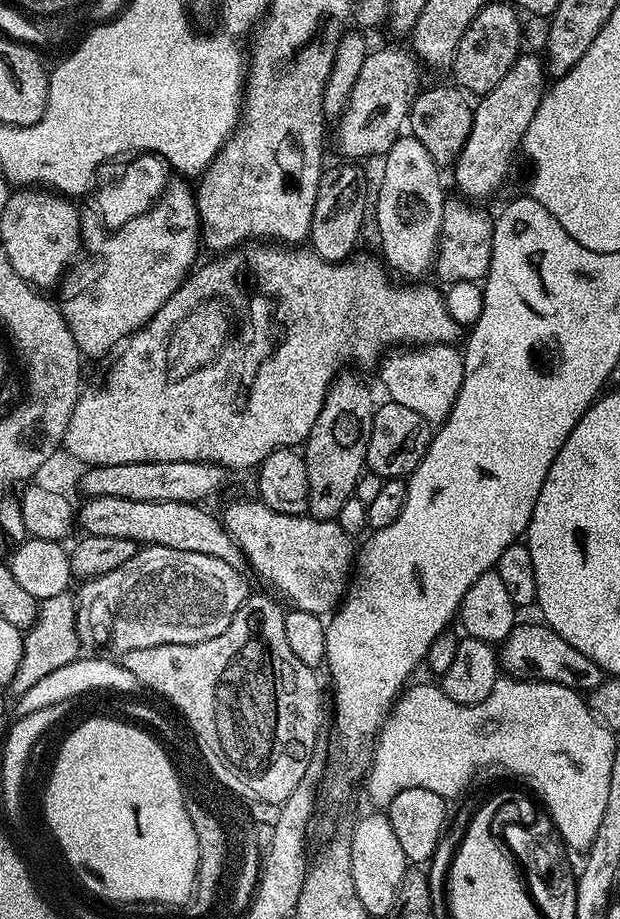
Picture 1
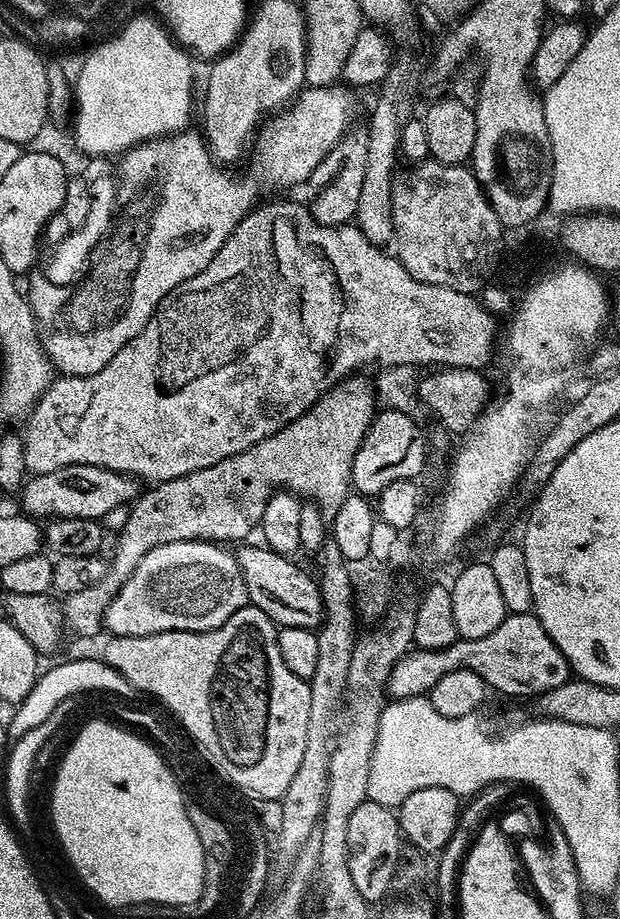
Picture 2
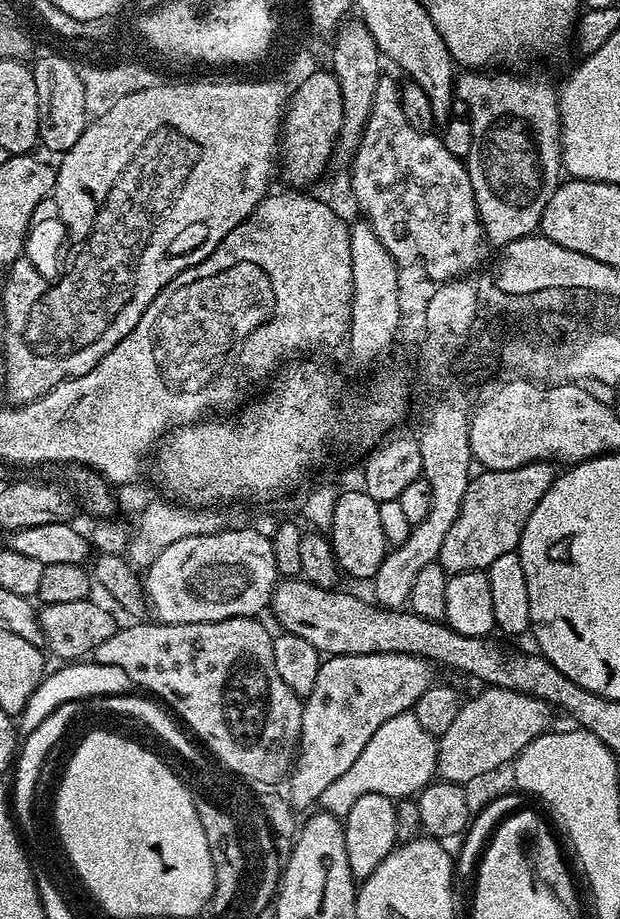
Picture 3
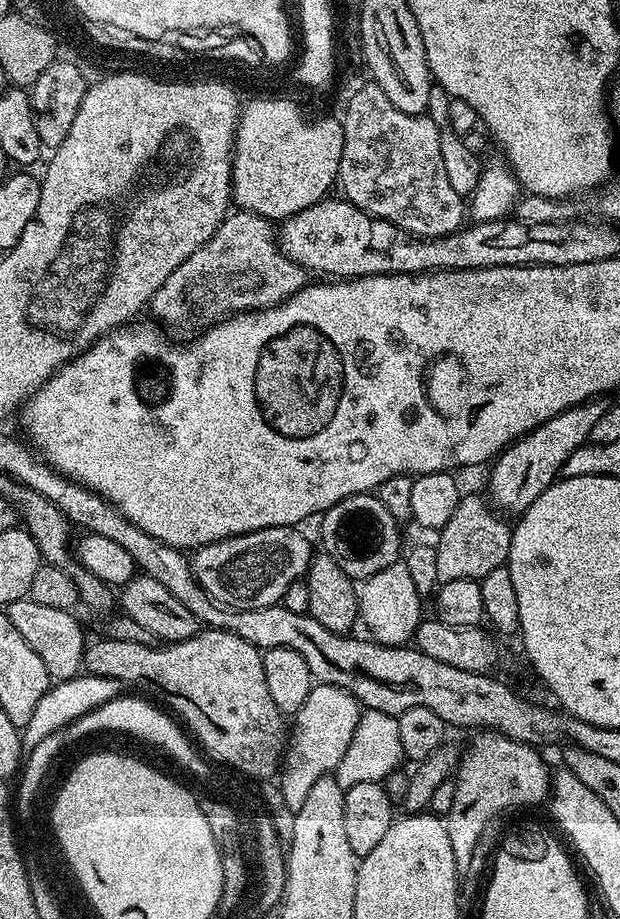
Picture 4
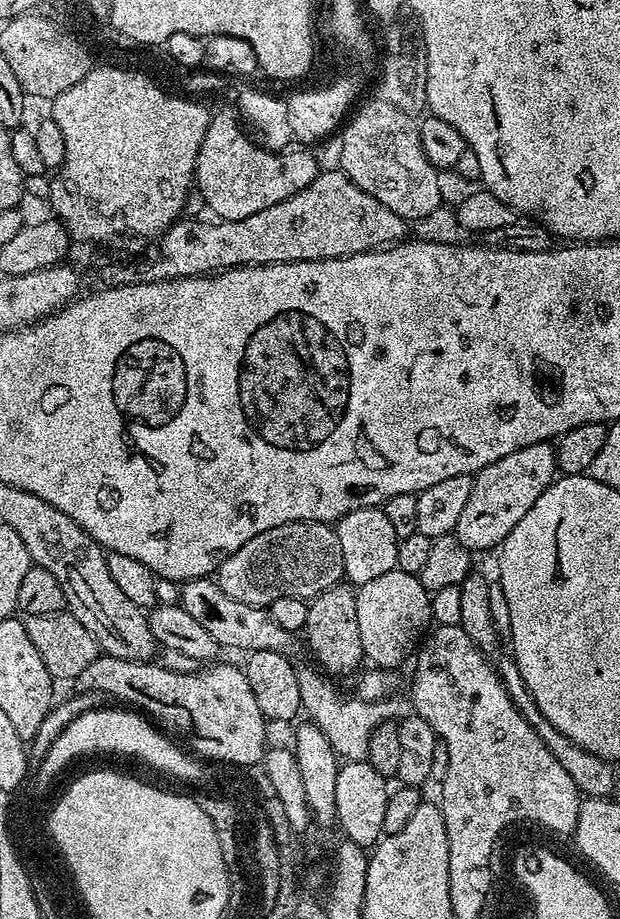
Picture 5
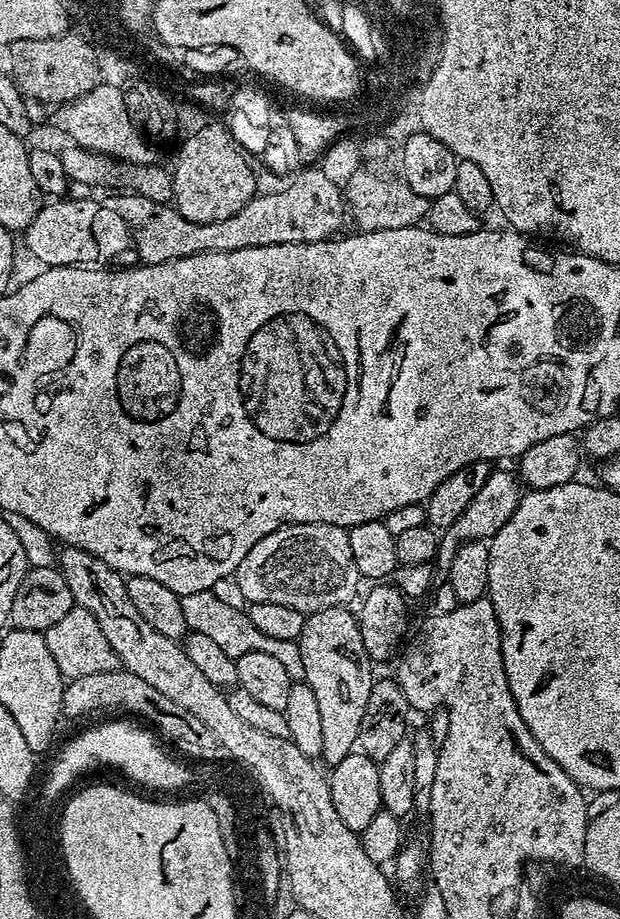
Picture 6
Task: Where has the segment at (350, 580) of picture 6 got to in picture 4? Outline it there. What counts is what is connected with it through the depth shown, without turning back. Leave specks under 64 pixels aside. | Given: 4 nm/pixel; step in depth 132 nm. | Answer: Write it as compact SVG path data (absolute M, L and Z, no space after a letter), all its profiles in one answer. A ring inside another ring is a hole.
M263 528L204 544L191 553L192 573L210 599L226 608L269 608L271 604L280 604L286 590L305 579L314 557L311 542L296 531L300 530Z

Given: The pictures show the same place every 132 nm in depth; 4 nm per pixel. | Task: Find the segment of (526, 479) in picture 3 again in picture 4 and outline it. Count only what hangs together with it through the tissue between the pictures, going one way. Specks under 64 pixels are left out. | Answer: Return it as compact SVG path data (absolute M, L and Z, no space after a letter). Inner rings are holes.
M461 495L450 522L439 529L437 536L440 537L434 540L434 547L438 554L440 584L458 582L458 578L481 581L490 570L498 570L508 563L512 528L507 524L509 521L493 511L489 501L480 496Z

